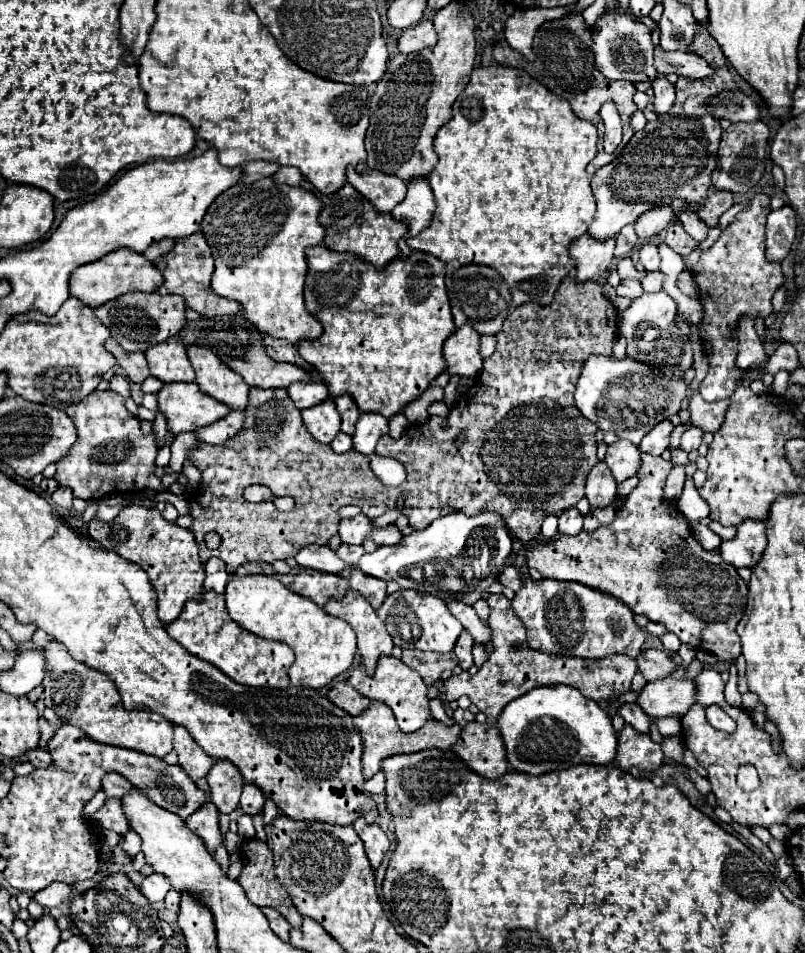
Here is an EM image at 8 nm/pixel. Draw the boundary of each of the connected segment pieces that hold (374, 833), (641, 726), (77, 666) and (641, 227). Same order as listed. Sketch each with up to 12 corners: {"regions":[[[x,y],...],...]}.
{"regions":[[[358,818],[356,834],[366,846],[372,868],[380,866],[390,848],[380,826]],[[624,704],[616,710],[626,724],[648,732],[648,716],[640,706]],[[52,640],[44,704],[96,742],[158,758],[172,724],[124,710],[106,674]],[[670,206],[648,210],[636,220],[640,240],[654,240],[678,212]]]}

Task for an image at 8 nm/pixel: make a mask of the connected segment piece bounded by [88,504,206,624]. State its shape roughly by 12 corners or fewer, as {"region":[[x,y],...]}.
{"region":[[134,504],[90,538],[148,572],[170,624],[204,593],[194,534]]}

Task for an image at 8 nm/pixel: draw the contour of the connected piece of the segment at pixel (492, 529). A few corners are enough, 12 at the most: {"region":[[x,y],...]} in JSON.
{"region":[[448,512],[400,544],[364,554],[364,574],[442,596],[424,562],[462,556],[468,536],[490,540],[496,580],[512,552],[500,514]]}

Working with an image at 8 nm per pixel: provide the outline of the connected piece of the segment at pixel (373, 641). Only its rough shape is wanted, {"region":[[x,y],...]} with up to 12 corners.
{"region":[[348,590],[324,610],[352,624],[366,672],[394,642],[370,602]]}

